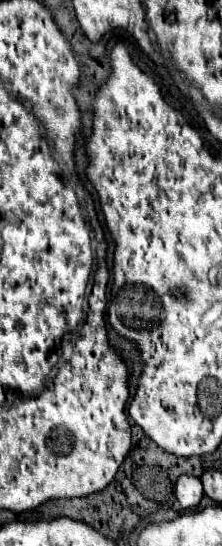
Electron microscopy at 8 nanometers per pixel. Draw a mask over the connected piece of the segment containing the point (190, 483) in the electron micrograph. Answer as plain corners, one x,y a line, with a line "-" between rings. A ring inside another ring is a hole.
179,476
175,482
175,498
181,508
195,508
203,498
203,486
195,476

